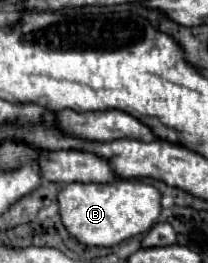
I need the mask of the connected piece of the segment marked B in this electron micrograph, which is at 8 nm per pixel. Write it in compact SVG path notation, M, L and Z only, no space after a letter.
M115 179L111 183L69 183L65 185L59 195L59 213L65 229L83 245L93 245L93 247L115 247L135 235L147 233L159 213L161 213L161 193L143 181L133 181L133 179Z

